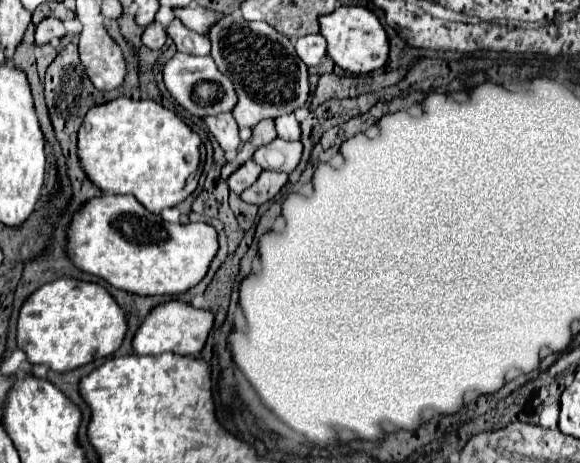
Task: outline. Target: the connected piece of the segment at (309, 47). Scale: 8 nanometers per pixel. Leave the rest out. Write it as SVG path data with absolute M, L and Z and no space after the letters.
M311 34L311 36L301 36L295 42L297 56L307 64L307 66L317 66L319 60L325 56L325 38L321 34Z

